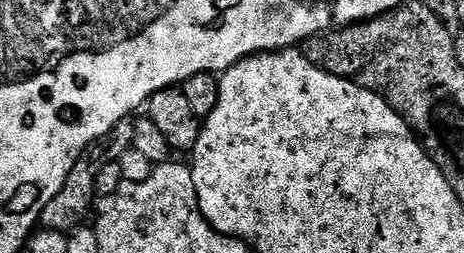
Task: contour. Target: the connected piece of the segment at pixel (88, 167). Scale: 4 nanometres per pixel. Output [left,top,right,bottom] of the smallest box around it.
[40,119,134,233]

